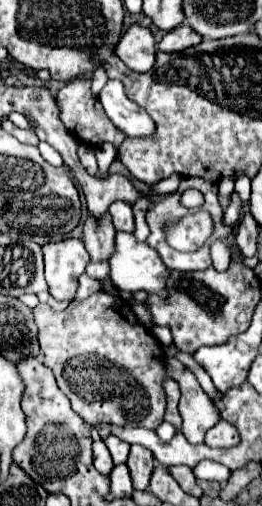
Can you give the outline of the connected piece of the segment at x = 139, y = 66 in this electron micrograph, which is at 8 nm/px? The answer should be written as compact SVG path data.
M130 25L128 31L122 35L120 43L116 45L116 55L138 73L146 73L154 65L156 55L156 41L150 29L142 25Z

